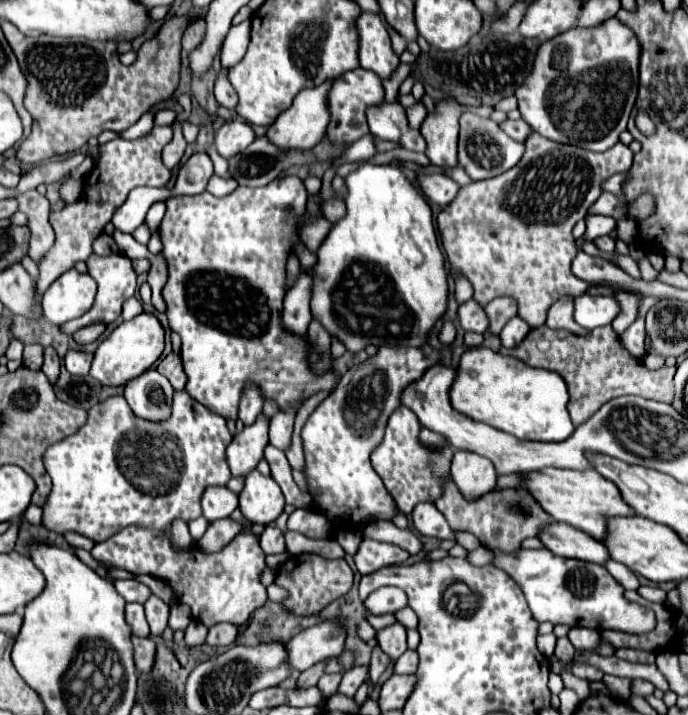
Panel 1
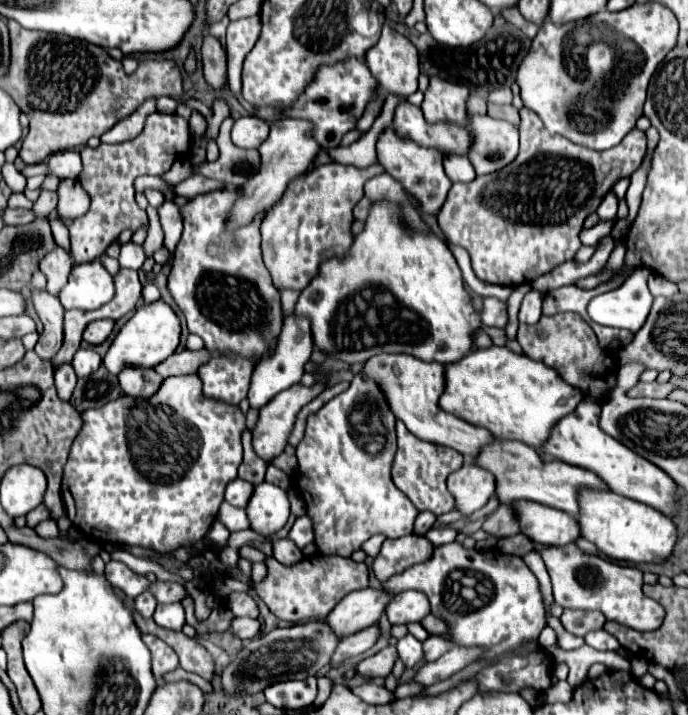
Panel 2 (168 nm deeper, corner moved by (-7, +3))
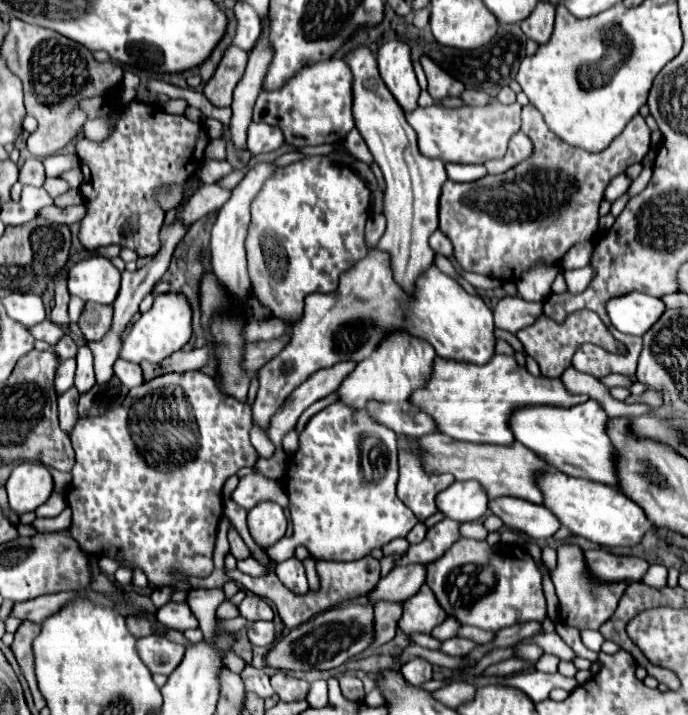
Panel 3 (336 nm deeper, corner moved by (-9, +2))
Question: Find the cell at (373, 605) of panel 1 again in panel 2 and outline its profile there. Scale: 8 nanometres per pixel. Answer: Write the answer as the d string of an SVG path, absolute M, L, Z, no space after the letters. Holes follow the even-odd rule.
M418 590L400 592L386 606L386 616L390 624L420 622L428 612L430 612L428 598L424 592L418 592Z

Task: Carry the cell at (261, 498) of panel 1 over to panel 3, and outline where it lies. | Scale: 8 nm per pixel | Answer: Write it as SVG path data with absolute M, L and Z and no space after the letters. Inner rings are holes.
M258 503L248 511L248 529L258 547L268 549L286 533L286 513L276 503Z

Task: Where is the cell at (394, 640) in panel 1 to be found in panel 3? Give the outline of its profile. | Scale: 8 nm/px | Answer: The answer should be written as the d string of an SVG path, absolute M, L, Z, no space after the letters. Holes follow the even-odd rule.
M414 659L402 665L402 675L412 683L412 685L422 685L432 679L432 665L424 659Z

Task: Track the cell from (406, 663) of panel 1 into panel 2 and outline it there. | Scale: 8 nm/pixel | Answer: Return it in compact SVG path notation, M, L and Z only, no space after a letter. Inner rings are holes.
M428 636L428 640L424 640L422 648L424 648L424 660L432 662L432 660L438 660L438 656L442 656L444 652L448 652L452 648L452 644L438 636Z

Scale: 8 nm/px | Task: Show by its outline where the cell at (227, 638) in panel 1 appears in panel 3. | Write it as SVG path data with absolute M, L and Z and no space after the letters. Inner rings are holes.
M256 621L248 627L248 639L252 645L260 645L260 647L270 647L274 645L274 623L272 621Z

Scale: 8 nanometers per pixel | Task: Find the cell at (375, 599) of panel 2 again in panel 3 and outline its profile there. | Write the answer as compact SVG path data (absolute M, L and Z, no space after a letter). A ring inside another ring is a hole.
M426 565L396 567L386 577L382 577L380 583L376 585L376 589L370 593L372 603L376 603L380 599L406 601L414 593L418 593L418 589L424 585L424 581L426 581Z

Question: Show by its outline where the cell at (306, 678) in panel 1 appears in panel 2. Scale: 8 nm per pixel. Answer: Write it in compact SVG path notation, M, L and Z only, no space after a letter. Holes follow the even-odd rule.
M370 626L370 628L354 634L354 636L342 638L340 644L338 644L338 648L336 648L336 652L330 658L330 664L334 662L334 666L338 666L338 664L342 664L348 658L364 654L368 648L374 646L376 638L378 638L378 628L376 626Z

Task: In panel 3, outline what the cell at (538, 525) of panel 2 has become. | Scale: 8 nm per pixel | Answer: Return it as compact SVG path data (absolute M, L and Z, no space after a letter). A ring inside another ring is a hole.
M500 497L488 503L488 509L498 515L506 527L526 533L532 539L548 539L560 529L560 521L542 505L516 501L516 497Z

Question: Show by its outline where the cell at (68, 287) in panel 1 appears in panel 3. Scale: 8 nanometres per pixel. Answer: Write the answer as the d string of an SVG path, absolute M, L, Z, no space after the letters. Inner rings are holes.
M92 257L70 267L68 291L84 301L110 305L120 289L120 271L104 257Z

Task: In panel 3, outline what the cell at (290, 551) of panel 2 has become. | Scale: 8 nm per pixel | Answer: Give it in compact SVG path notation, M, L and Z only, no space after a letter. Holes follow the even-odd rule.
M286 559L282 563L276 563L274 567L278 579L296 595L304 595L308 593L308 581L306 581L306 573L304 573L304 565L298 559Z

